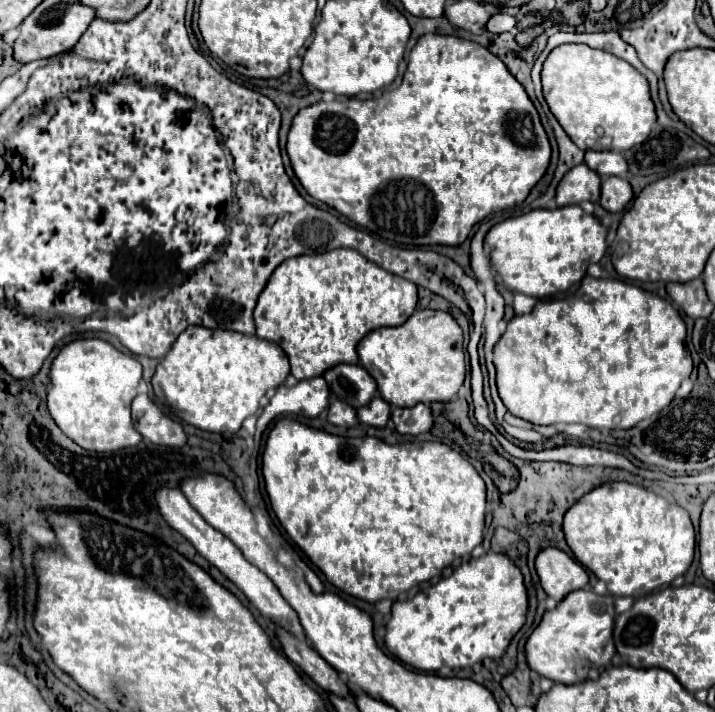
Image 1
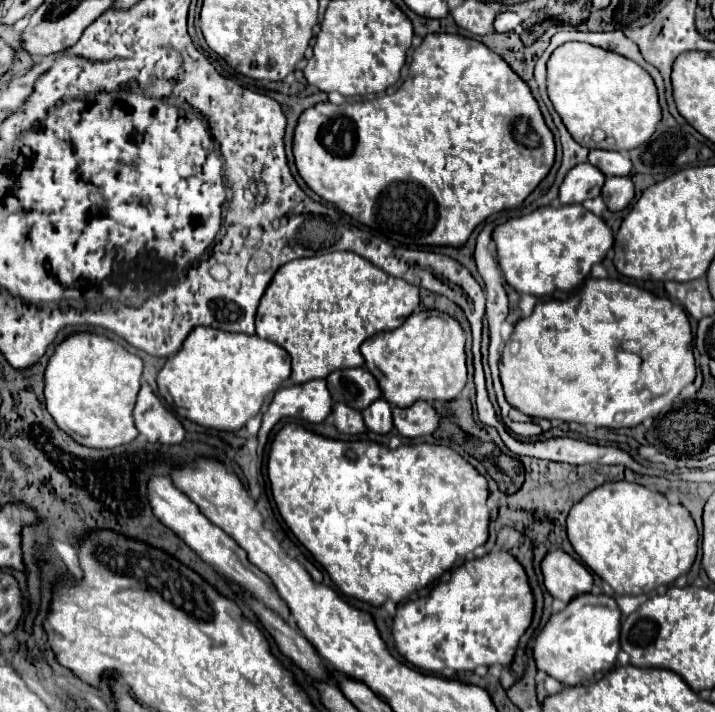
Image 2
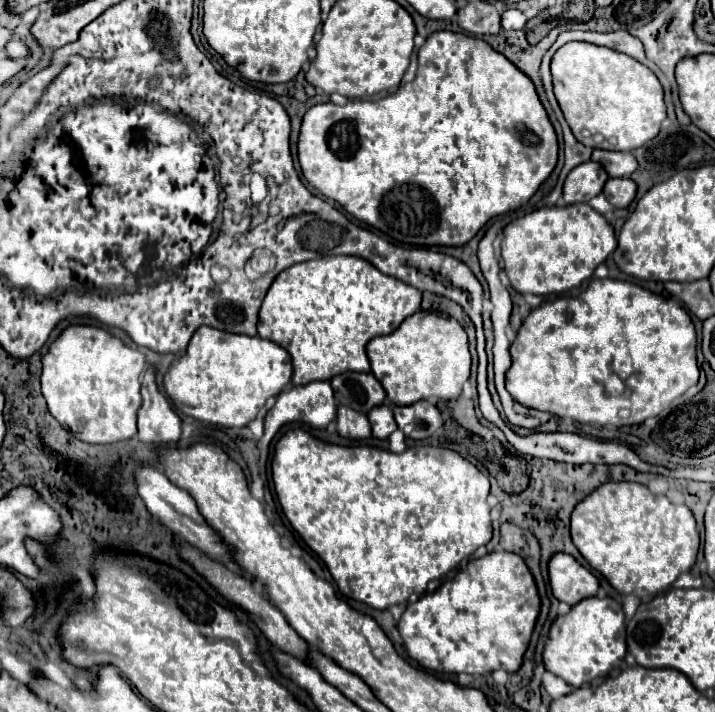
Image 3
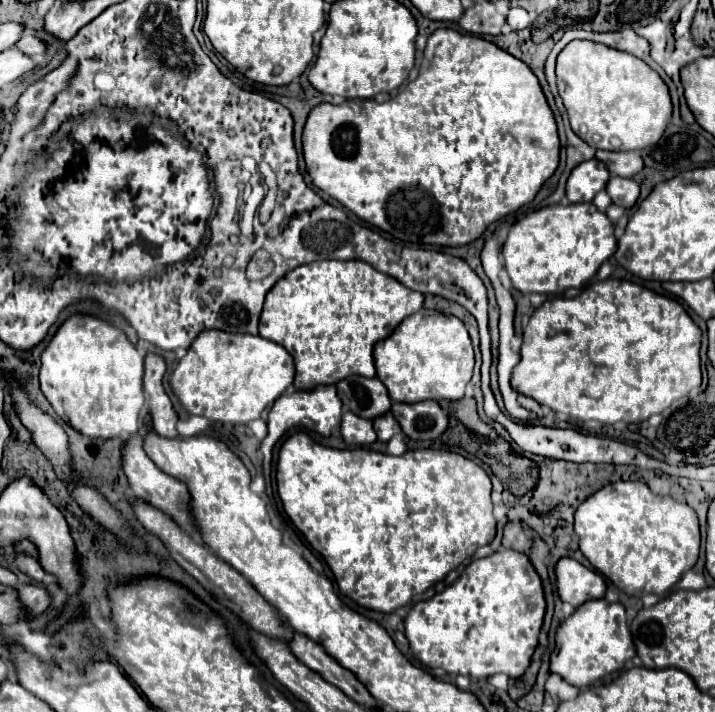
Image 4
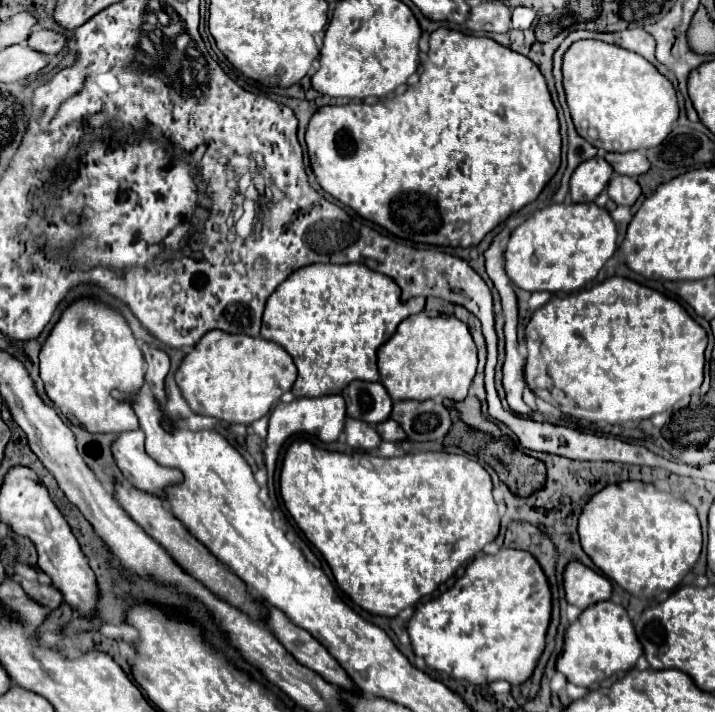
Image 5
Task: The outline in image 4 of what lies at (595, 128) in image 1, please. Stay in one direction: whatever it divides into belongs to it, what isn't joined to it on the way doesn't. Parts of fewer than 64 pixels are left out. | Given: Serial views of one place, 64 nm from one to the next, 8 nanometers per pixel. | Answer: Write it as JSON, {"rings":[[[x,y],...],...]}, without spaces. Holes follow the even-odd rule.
{"rings":[[[588,40],[570,42],[556,58],[556,78],[558,78],[558,92],[566,106],[572,130],[576,134],[586,130],[584,140],[600,150],[642,150],[646,146],[652,146],[660,140],[666,122],[672,116],[668,86],[662,82],[662,78],[640,58],[616,48],[608,48],[604,44]],[[592,136],[600,136],[600,142],[588,140]]]}

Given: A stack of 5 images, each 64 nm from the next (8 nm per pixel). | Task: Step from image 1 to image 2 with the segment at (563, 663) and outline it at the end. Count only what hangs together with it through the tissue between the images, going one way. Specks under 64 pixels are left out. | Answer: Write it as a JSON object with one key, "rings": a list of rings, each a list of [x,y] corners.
{"rings":[[[586,592],[586,594],[580,594],[576,598],[572,598],[564,610],[552,614],[546,622],[546,626],[540,630],[540,634],[536,636],[536,642],[534,642],[534,662],[536,662],[536,668],[546,672],[548,676],[556,678],[560,684],[564,686],[576,686],[576,684],[584,684],[588,682],[596,672],[606,672],[610,668],[614,668],[614,662],[616,662],[616,654],[620,652],[620,640],[618,640],[618,634],[620,634],[620,610],[618,610],[618,604],[612,596],[596,596],[592,592]]]}

